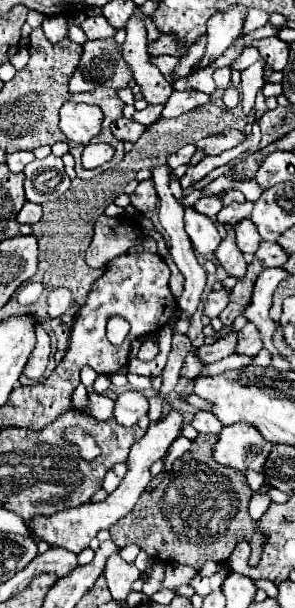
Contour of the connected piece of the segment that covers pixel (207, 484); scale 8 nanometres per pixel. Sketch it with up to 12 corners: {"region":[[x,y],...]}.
{"region":[[198,437],[110,529],[198,571],[262,533],[252,489]]}

